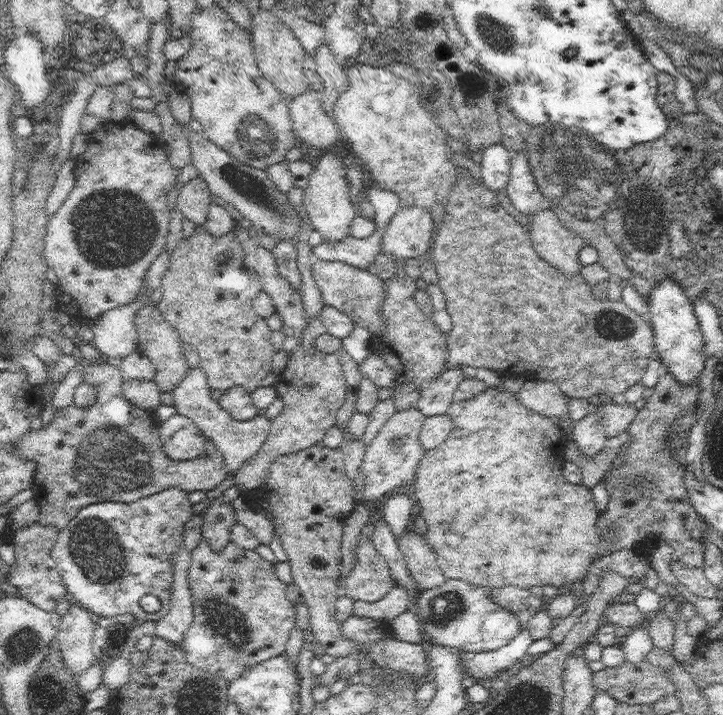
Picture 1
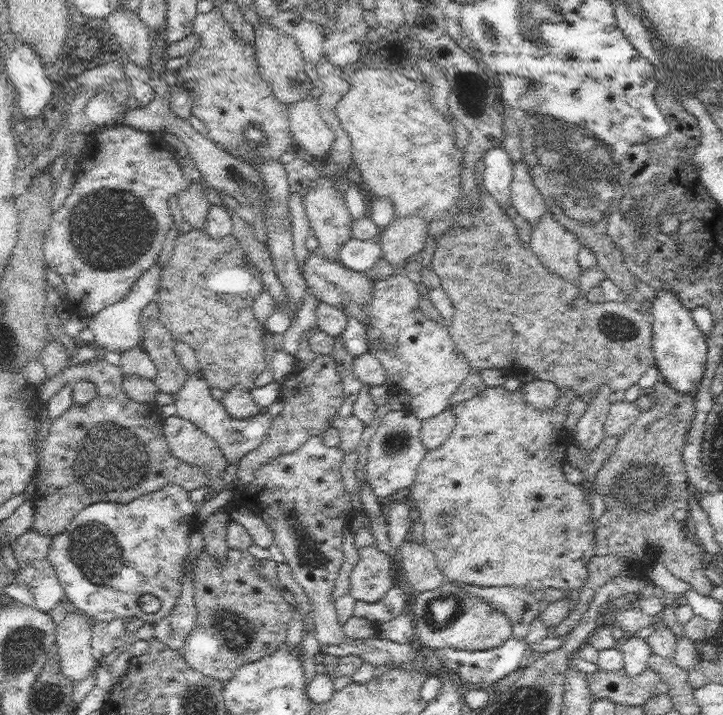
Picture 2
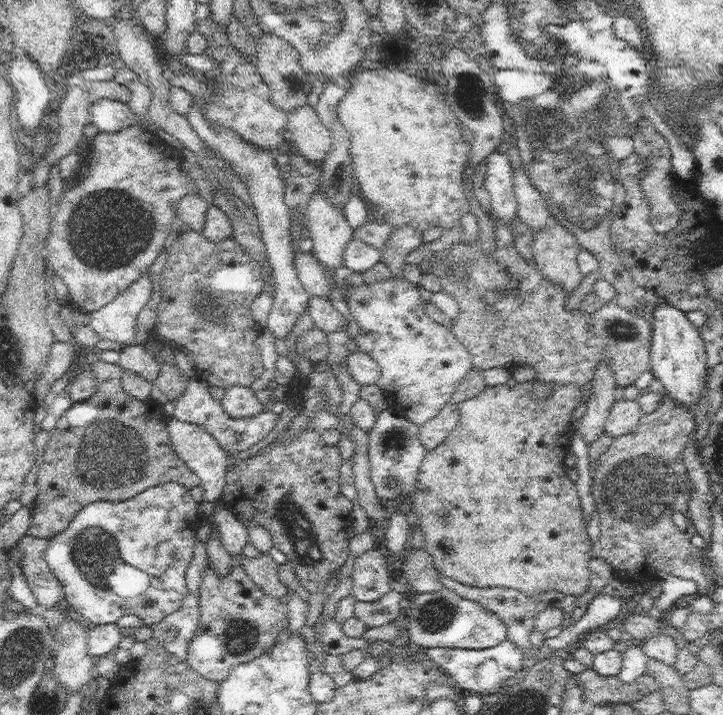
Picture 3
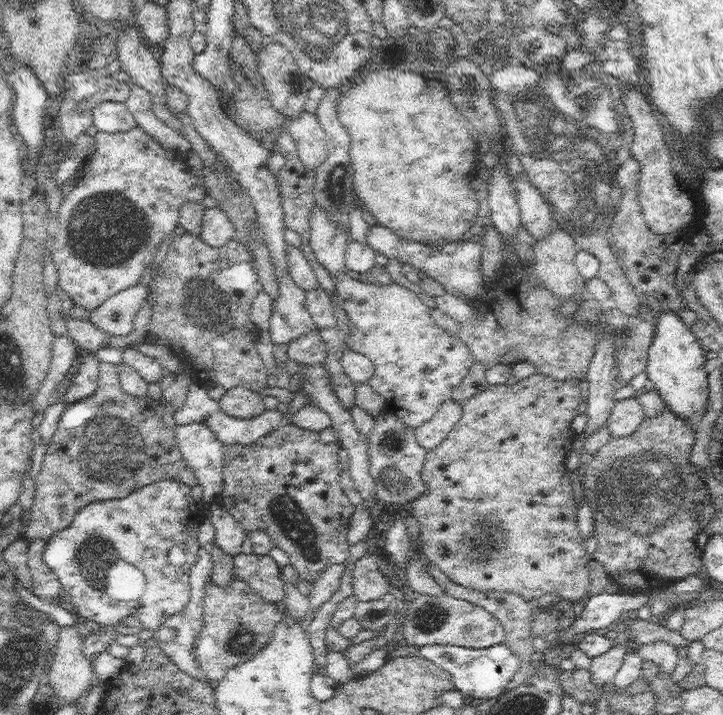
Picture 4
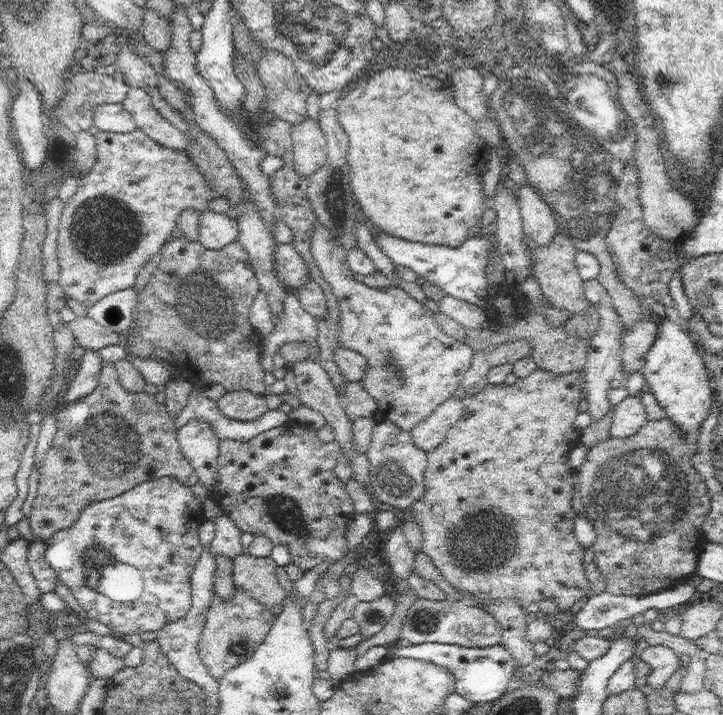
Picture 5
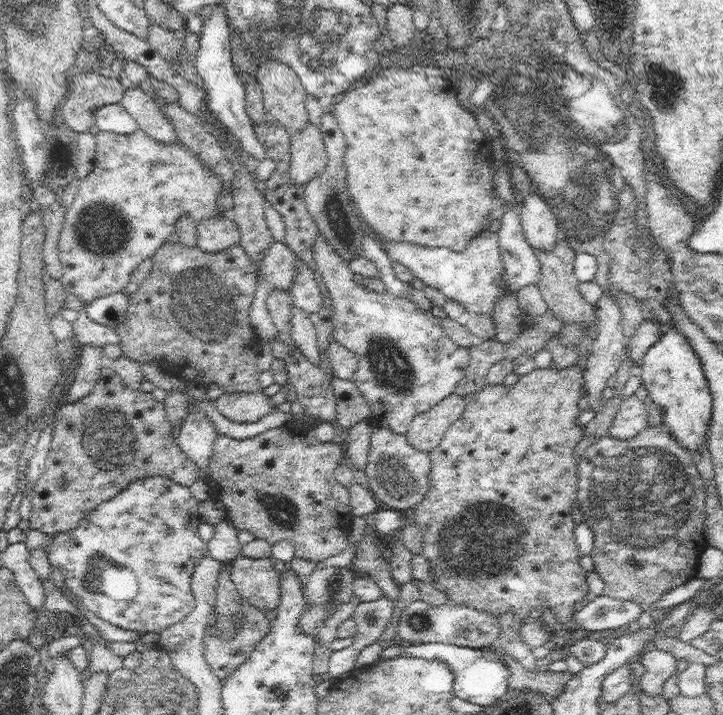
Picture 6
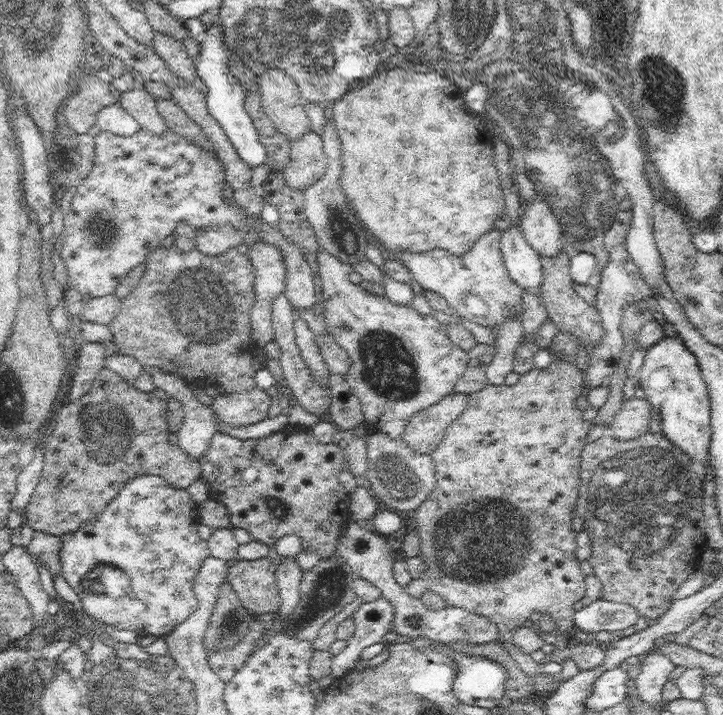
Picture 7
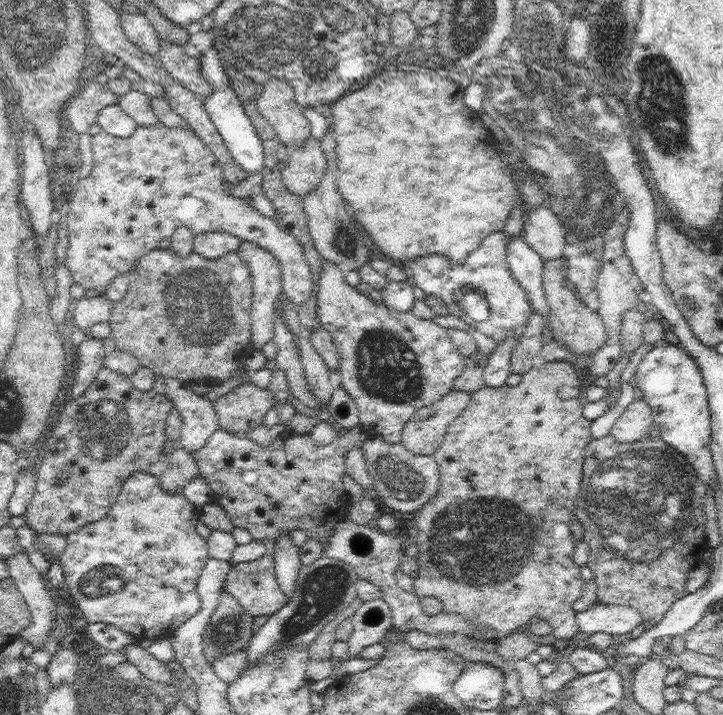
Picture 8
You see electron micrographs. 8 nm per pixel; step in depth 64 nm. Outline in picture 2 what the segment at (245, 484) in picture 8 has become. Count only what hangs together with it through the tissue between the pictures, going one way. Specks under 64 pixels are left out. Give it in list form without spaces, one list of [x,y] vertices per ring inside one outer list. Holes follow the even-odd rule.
[[[314,435],[300,448],[291,453],[276,455],[264,463],[250,486],[235,480],[232,486],[231,504],[248,508],[258,515],[273,532],[275,544],[285,556],[285,563],[292,569],[293,578],[309,596],[314,607],[314,636],[321,652],[338,658],[356,655],[374,666],[398,665],[415,668],[420,654],[426,653],[416,643],[400,644],[387,639],[370,637],[348,638],[338,623],[334,600],[331,599],[335,580],[345,559],[343,553],[344,533],[354,517],[350,493],[344,489],[340,471],[345,452],[338,447],[323,443],[323,437]]]

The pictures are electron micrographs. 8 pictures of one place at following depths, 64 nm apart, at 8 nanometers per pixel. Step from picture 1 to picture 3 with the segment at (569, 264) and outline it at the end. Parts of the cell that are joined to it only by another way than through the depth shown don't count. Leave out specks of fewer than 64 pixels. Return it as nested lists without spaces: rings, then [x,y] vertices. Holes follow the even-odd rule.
[[[553,219],[542,232],[536,232],[532,242],[533,258],[539,273],[570,293],[580,286],[584,276],[577,263],[580,248],[577,238]]]

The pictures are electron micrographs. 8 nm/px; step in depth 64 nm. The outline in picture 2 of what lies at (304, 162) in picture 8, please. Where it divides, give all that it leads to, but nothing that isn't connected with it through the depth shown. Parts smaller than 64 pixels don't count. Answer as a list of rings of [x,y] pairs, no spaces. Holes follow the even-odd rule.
[[[309,93],[304,100],[290,104],[288,112],[294,144],[315,158],[326,157],[334,143],[335,131],[319,113],[318,98]]]

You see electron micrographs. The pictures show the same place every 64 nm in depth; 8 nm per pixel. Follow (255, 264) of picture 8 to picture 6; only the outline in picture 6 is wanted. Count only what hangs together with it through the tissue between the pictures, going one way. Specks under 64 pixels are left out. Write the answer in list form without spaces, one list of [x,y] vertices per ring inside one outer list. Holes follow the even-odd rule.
[[[272,241],[263,252],[259,262],[256,292],[249,310],[251,326],[261,343],[270,342],[279,335],[272,323],[267,298],[275,288],[288,291],[292,286],[297,273],[296,259],[298,259],[296,252],[282,241]]]

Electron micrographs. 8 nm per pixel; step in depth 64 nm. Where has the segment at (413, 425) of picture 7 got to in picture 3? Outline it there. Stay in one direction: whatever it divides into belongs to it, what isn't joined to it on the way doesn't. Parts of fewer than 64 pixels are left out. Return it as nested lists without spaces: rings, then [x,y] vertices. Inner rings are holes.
[[[448,402],[434,419],[419,427],[419,437],[421,443],[432,451],[456,428],[459,423],[460,414],[456,408],[455,402]]]

